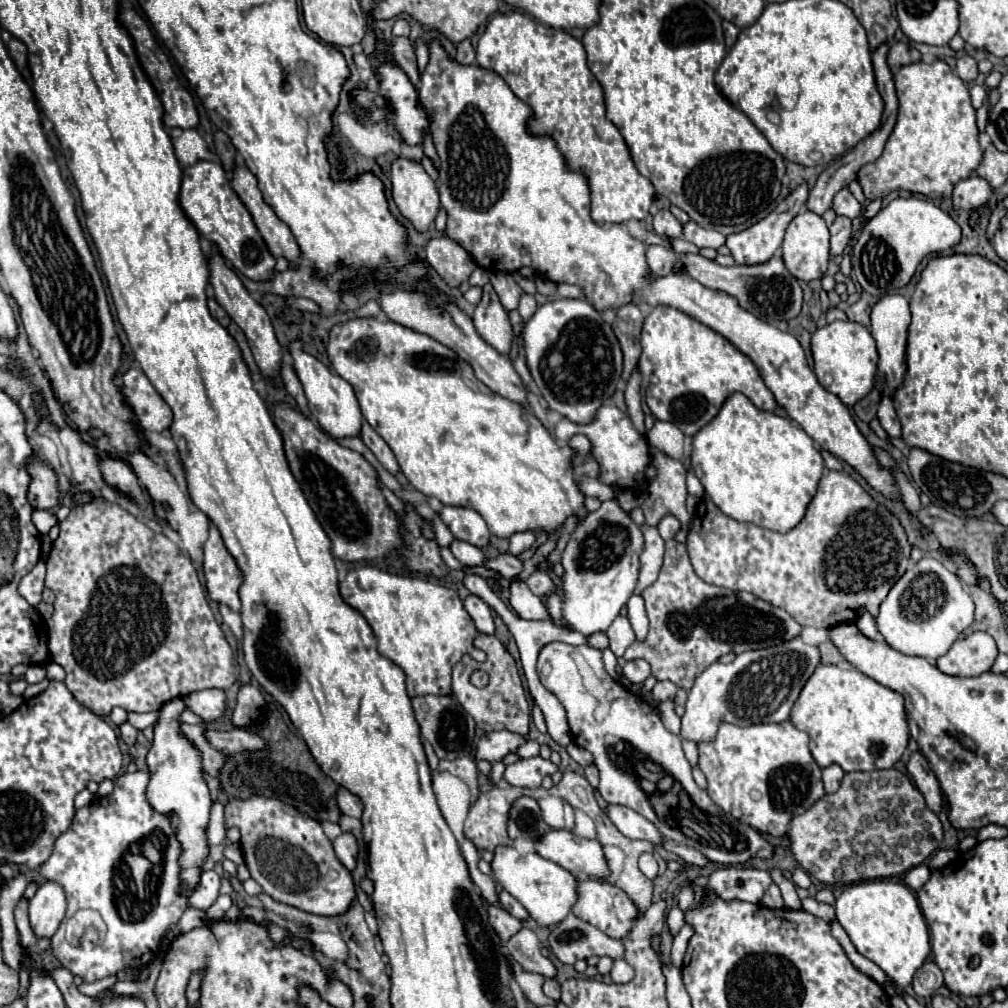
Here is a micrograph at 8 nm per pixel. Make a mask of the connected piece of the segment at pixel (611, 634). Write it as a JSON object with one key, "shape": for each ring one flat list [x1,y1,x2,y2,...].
{"shape":[[618,615,612,621,612,625,608,627,606,635,608,635,608,641,610,641,610,649,614,651,616,657,620,657,634,643,634,639,636,639,630,621,626,617,622,617,622,615]]}

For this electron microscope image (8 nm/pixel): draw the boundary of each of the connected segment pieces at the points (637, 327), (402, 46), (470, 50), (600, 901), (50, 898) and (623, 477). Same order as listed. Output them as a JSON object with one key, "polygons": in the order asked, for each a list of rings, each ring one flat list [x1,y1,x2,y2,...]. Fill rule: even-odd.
{"polygons":[[[634,303,622,305,616,313,616,319,612,323,612,329,620,341,622,353,624,353,624,371,630,377,630,373,636,369,638,359,640,359,640,331,642,331,644,315]],[[392,37,392,57,394,61,406,71,406,75,412,79,414,85,420,83,420,75,416,69,416,55,414,55,414,47,410,43,410,39,406,37]],[[462,41,458,45,458,53,456,53,456,61,460,65,474,65,476,63,476,53,474,53,474,47,470,45,470,41]],[[578,879,578,901,572,907,572,913,584,921,588,921,590,925,594,925,596,929,600,929,602,933,606,933,612,939,624,939,636,919,638,919,638,909,634,905,634,901,616,885,612,883,600,883,600,881,580,881]],[[46,881,30,899,30,925,36,937,52,937,66,915,66,895,58,883]],[[604,405,596,413,596,421,588,425,578,425,572,423,570,419,562,417,556,427,554,427,554,437,556,441,570,441,574,435,586,435,592,443,592,455,596,463,600,465,600,481,610,485,610,487,634,487,644,491,646,489,646,469,650,465,650,455,648,455,648,441,644,435,640,435,628,415,620,411,614,405]]]}

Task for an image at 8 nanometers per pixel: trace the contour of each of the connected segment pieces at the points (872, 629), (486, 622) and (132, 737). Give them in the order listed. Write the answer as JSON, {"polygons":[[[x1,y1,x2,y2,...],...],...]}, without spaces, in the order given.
{"polygons":[[[860,615,858,619,856,619,856,627,860,629,860,633,862,635,866,635,868,639,874,639,876,637,876,633,878,633,878,629,876,629,876,623,874,623,874,617,872,615]],[[470,595,466,601,464,601,464,609,468,611,468,615,472,617,478,633,484,633,484,635,494,635,494,621,492,621,492,611,490,607,476,595]],[[130,723,120,725,120,737,122,737,122,741,124,741,128,747,132,747,132,745,136,743,136,735,138,735,138,731,136,731]]]}

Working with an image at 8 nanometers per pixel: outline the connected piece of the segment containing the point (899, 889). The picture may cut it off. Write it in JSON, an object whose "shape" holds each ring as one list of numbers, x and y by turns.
{"shape":[[886,879,850,885,836,899,836,919,850,935,858,953,874,961,900,987,910,985,914,971,930,953,930,935,924,915,910,887]]}

